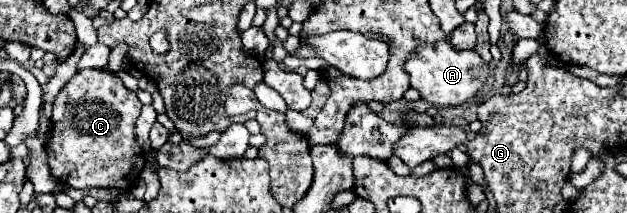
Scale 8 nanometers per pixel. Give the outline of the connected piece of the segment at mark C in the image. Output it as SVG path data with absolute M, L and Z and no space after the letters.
M107 68L101 70L79 70L57 94L53 102L50 137L45 144L51 174L63 182L63 186L79 188L95 186L95 188L117 188L119 192L127 192L137 182L143 166L145 156L135 138L135 122L139 118L143 104L139 102L137 94L127 90L121 78Z

